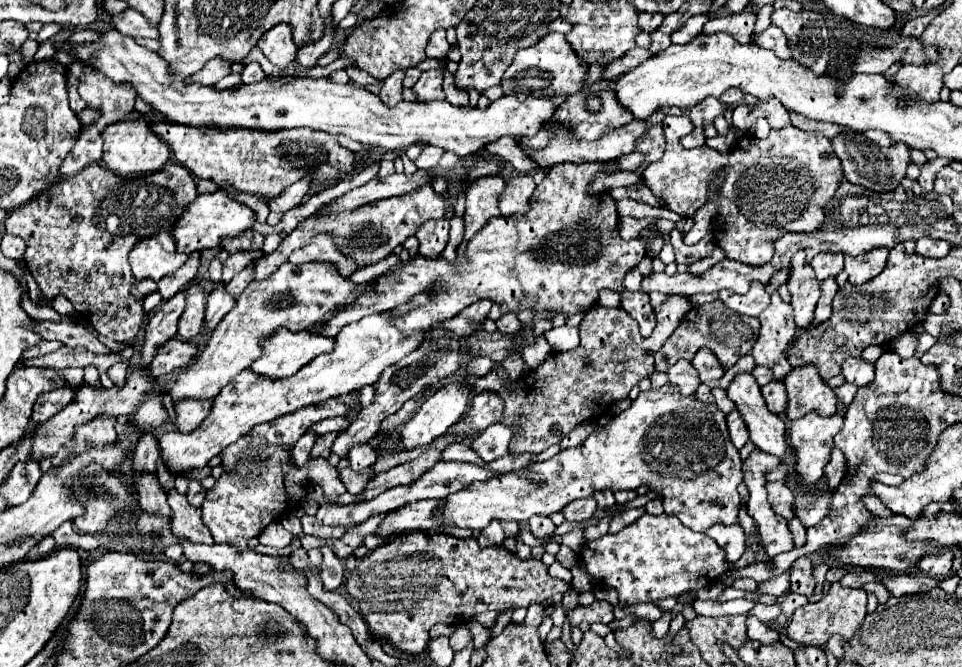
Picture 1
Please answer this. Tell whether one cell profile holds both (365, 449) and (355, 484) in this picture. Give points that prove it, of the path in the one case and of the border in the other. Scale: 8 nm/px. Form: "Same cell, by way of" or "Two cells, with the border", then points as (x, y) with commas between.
Two cells, with the border (350, 467), (352, 470), (359, 472), (360, 470), (363, 470), (364, 468), (373, 465)

